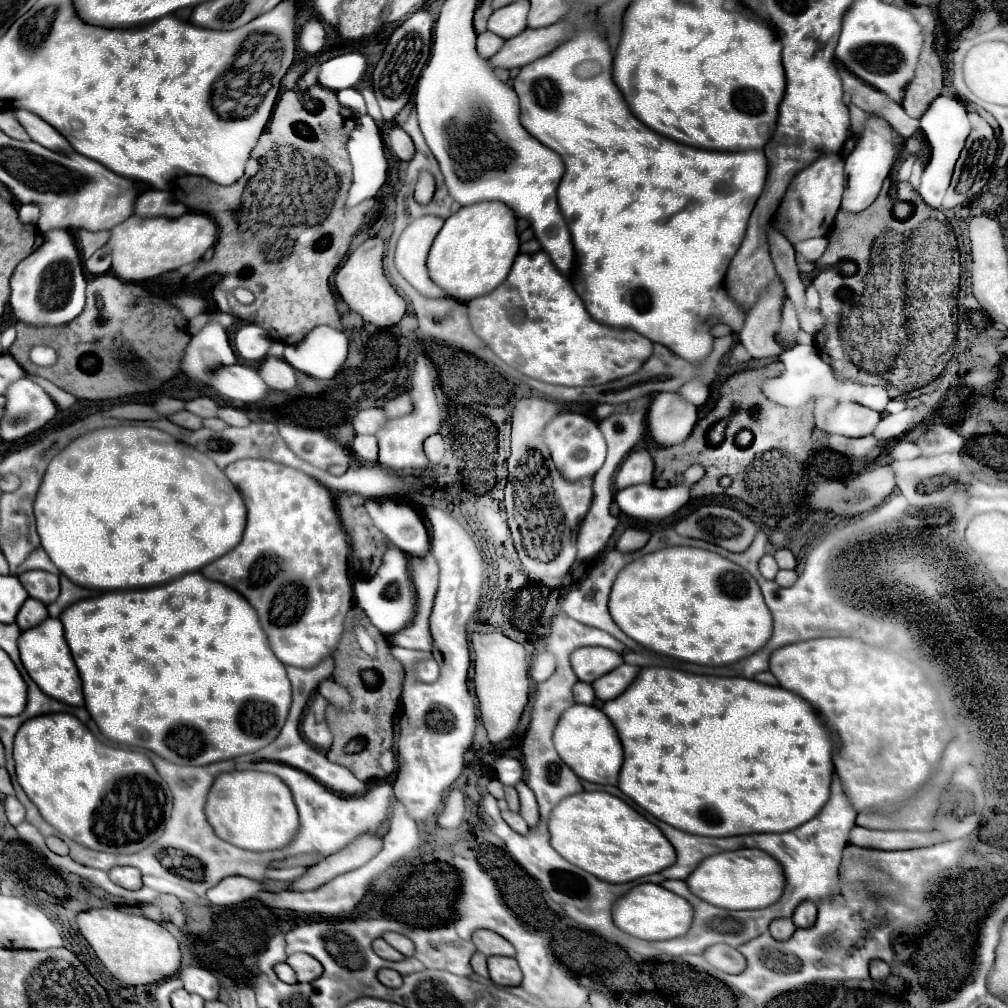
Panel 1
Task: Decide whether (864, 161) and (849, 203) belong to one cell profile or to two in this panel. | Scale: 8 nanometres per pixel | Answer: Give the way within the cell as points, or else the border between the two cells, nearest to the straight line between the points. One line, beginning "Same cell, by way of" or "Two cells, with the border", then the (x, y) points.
Same cell, by way of (862, 185)

